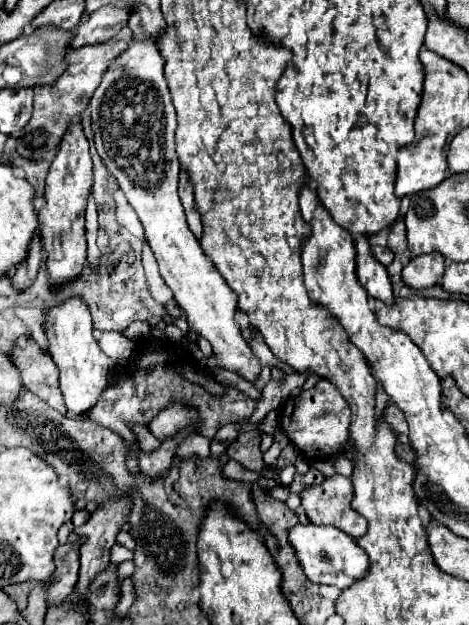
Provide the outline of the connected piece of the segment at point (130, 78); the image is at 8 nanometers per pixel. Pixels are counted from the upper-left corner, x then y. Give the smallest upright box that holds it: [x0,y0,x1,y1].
[89,40,261,382]

